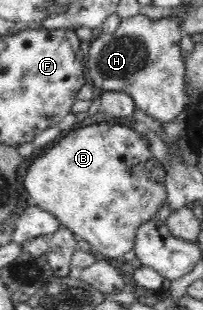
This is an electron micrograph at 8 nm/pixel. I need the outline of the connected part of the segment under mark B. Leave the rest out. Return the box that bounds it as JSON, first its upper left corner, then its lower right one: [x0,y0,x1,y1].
[22,121,167,260]

